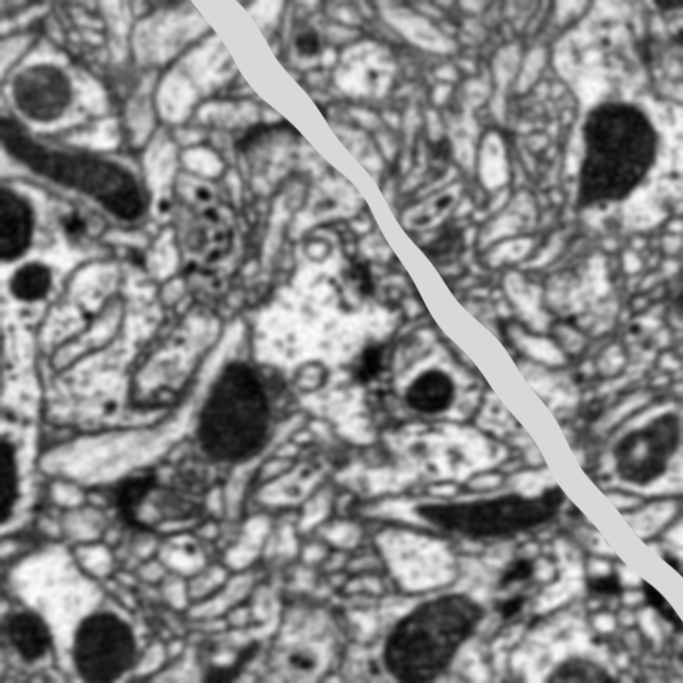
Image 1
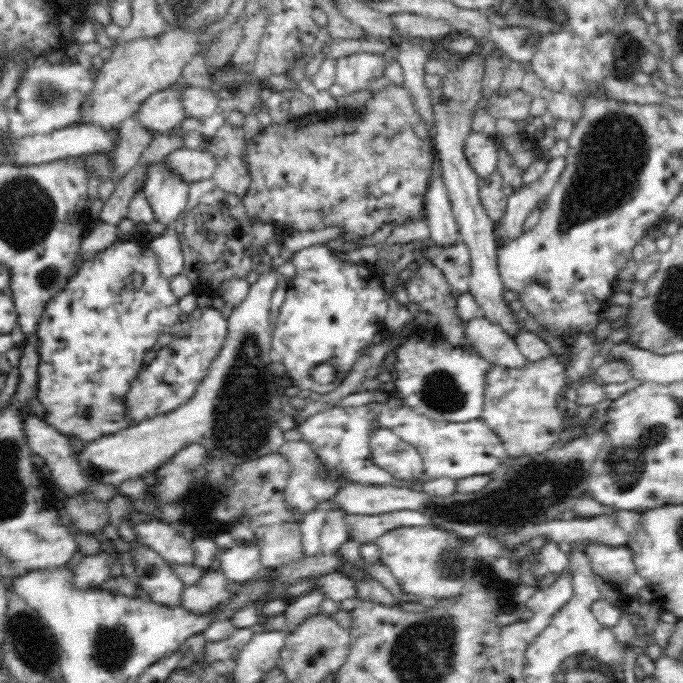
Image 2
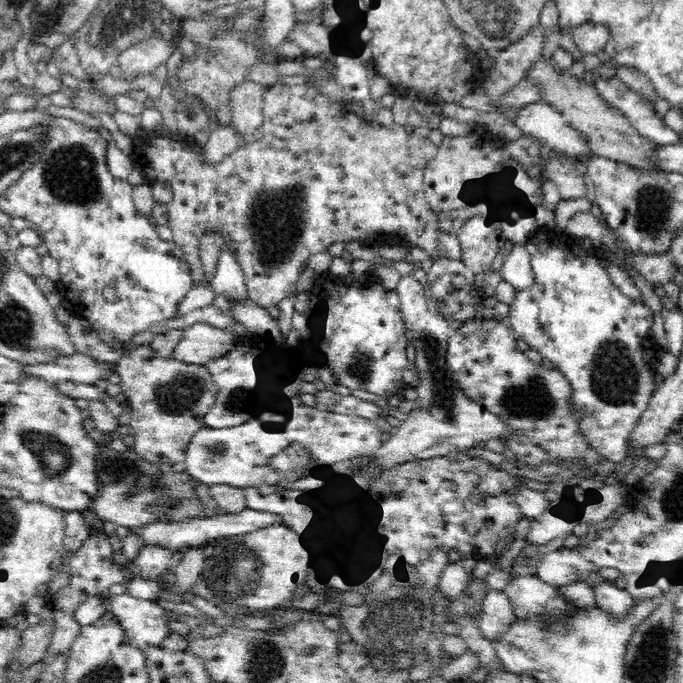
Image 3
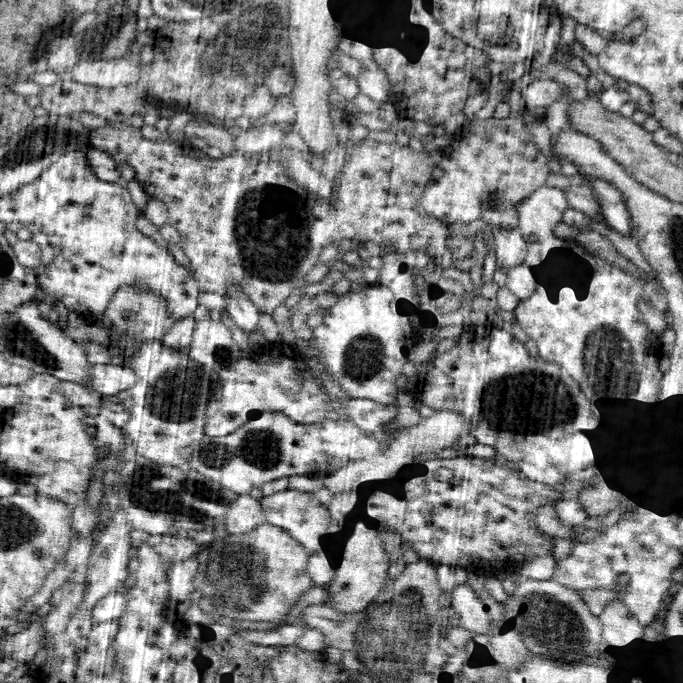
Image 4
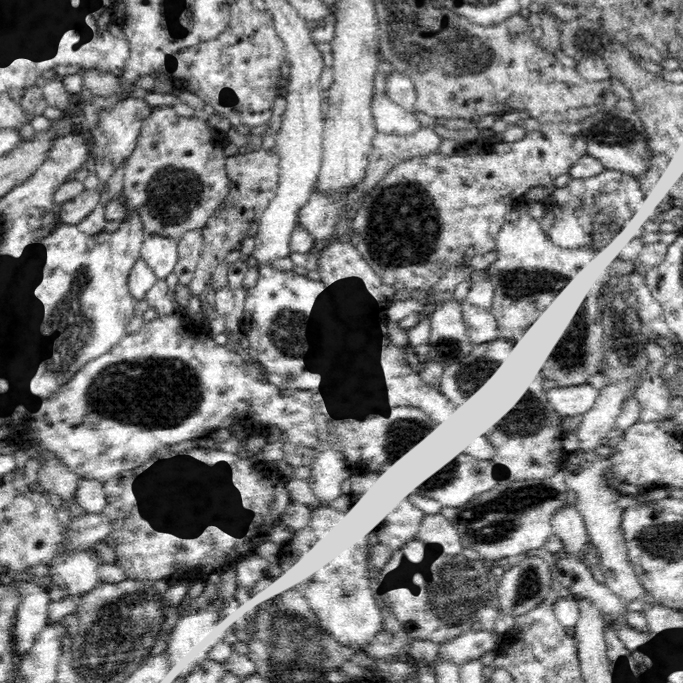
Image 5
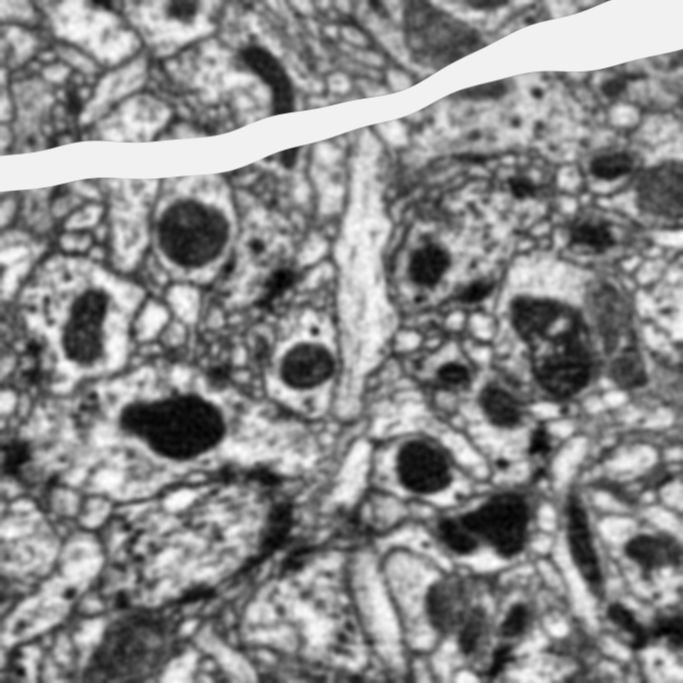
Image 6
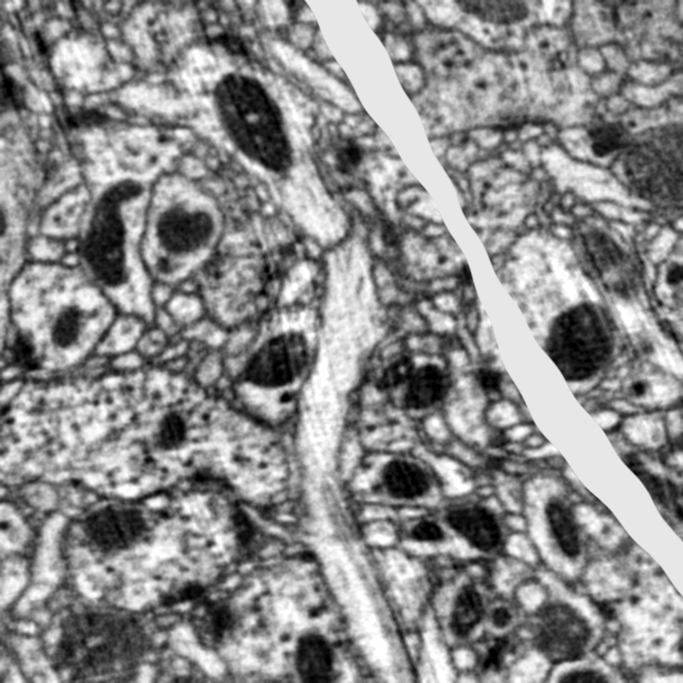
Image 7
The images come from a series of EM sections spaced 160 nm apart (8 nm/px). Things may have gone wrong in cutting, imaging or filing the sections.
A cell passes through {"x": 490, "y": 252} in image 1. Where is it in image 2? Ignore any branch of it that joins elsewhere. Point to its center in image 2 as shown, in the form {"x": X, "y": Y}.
{"x": 623, "y": 168}

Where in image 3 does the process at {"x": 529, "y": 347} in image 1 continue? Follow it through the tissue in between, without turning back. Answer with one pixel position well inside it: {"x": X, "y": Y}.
{"x": 200, "y": 343}

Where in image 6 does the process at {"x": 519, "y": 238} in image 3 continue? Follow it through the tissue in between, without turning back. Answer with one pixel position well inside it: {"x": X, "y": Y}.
{"x": 184, "y": 300}

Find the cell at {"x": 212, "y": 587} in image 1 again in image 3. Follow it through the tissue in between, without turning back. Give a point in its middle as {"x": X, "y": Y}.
{"x": 496, "y": 616}

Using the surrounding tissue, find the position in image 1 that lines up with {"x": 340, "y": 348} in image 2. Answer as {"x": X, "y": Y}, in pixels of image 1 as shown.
{"x": 331, "y": 355}

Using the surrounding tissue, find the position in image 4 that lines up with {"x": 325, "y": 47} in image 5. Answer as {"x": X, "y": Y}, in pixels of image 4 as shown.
{"x": 345, "y": 58}

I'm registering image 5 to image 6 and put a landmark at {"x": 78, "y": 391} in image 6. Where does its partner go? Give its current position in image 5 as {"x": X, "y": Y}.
{"x": 60, "y": 367}

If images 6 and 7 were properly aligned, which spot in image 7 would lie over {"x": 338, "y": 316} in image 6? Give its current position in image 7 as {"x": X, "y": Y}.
{"x": 328, "y": 303}

